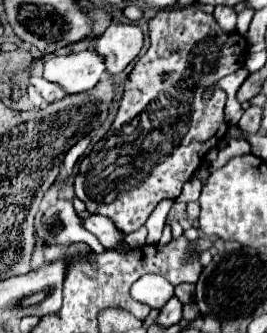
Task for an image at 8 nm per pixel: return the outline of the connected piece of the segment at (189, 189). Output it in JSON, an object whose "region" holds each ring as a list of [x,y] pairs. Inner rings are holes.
{"region":[[[195,173],[189,181],[187,181],[182,189],[181,194],[174,200],[175,203],[189,203],[197,201],[201,191],[202,183],[198,177],[198,174]]]}

